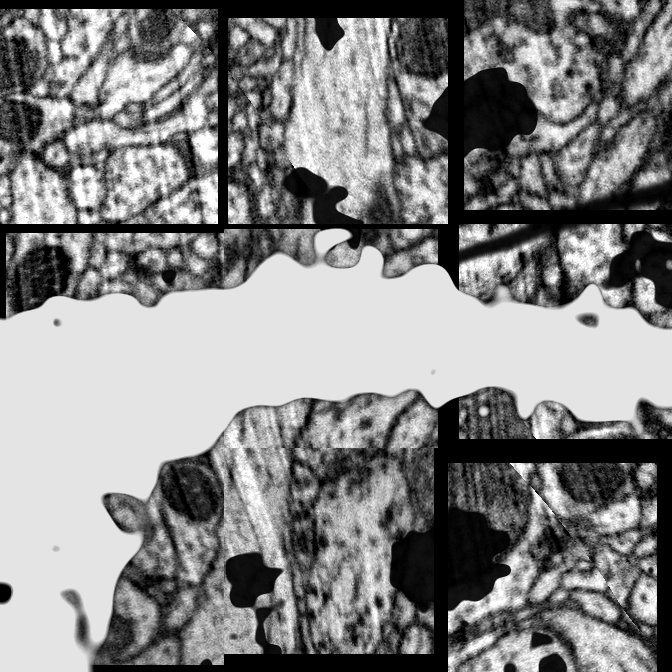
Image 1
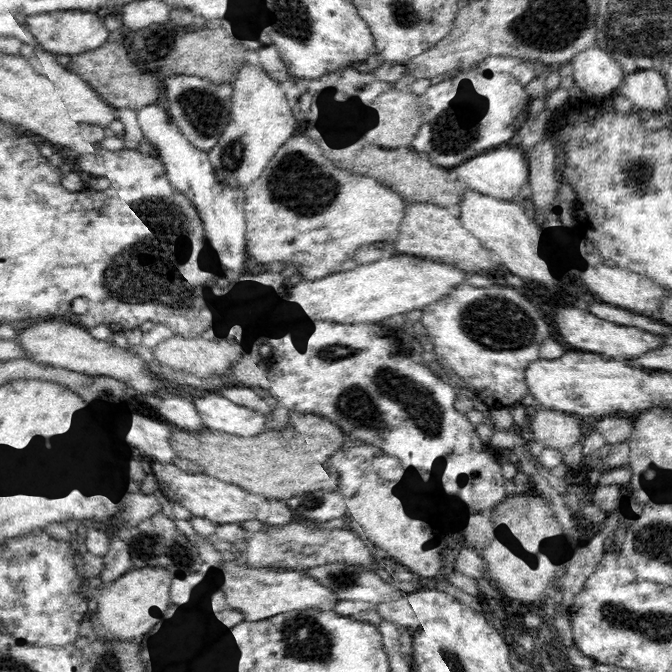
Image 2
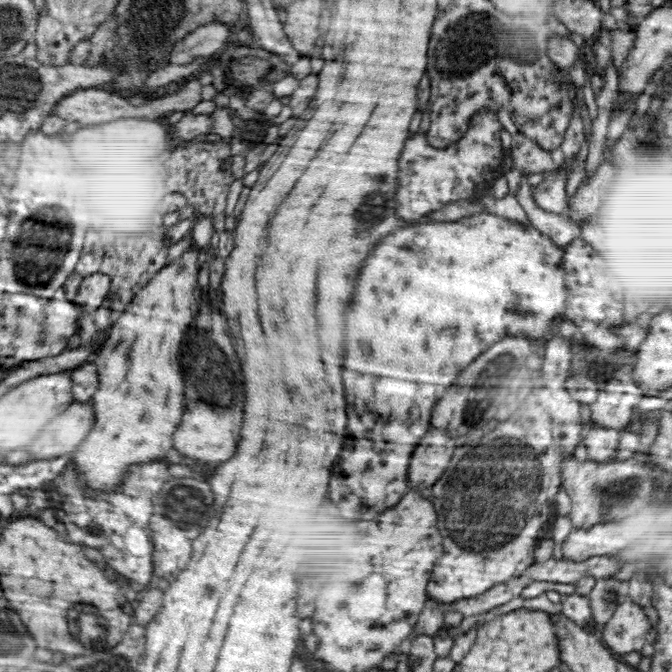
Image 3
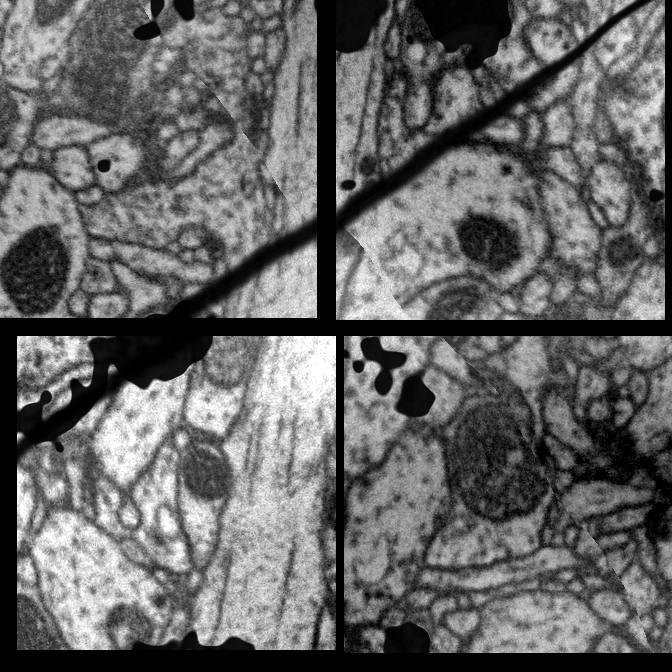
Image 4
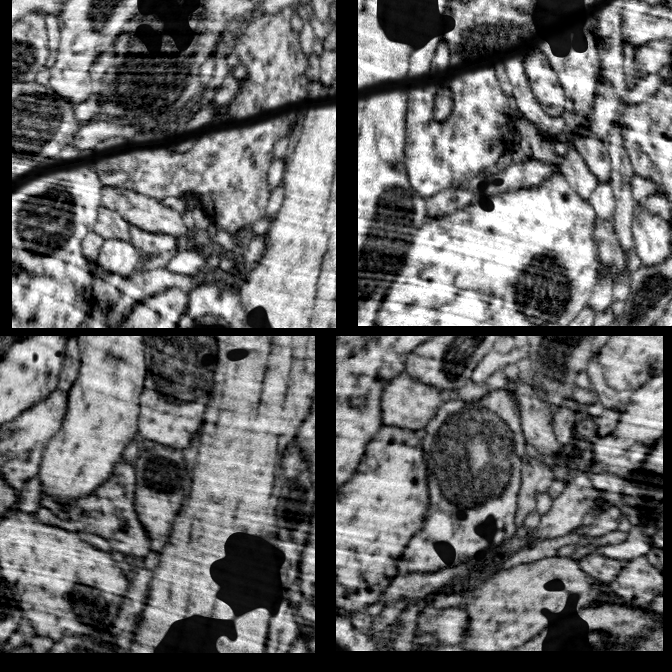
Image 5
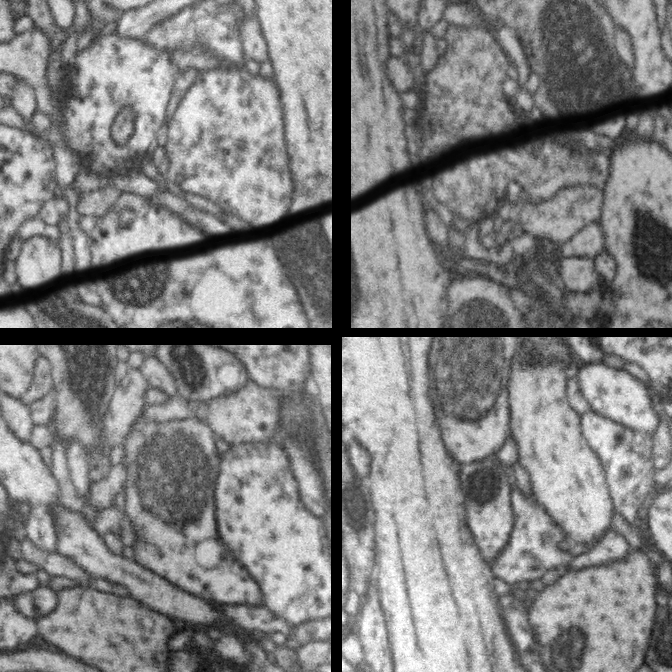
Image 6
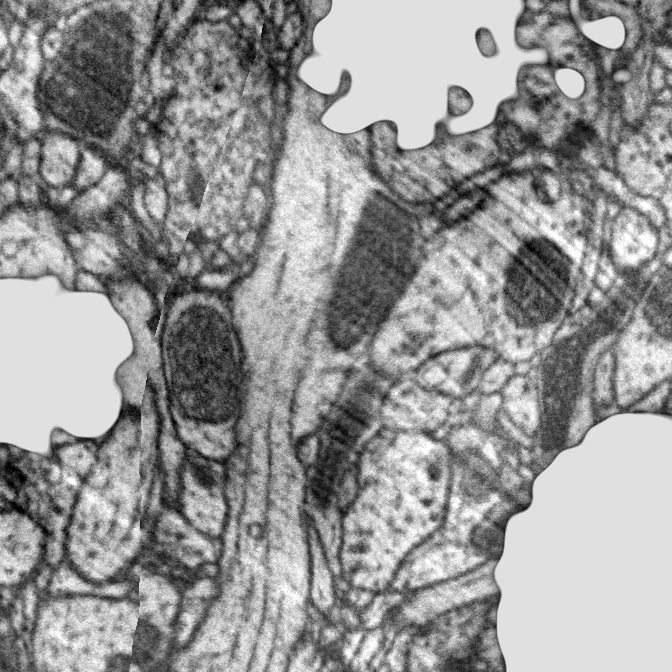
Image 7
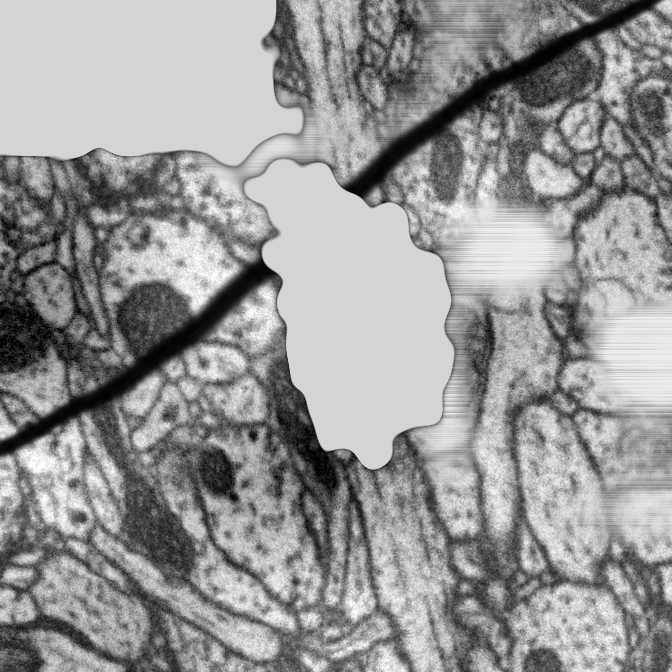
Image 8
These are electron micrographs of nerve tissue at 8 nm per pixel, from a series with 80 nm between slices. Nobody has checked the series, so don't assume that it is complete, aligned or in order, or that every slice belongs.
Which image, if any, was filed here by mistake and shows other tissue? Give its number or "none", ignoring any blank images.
2

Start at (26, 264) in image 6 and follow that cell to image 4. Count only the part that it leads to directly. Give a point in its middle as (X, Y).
(610, 188)

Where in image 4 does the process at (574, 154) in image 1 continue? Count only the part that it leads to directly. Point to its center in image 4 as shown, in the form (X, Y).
(507, 130)

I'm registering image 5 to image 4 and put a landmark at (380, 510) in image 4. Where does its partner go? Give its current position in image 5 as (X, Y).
(355, 517)

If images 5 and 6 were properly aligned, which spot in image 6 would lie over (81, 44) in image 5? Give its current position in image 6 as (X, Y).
(638, 27)

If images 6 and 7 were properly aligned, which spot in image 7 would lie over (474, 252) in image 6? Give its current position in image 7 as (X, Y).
(207, 264)

